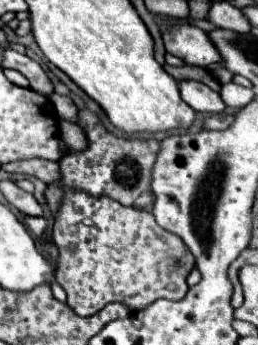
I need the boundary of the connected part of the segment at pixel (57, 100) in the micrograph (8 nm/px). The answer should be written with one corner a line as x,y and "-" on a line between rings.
52,94
52,96
50,96
50,102
54,104
54,108
56,108
56,112
58,112
60,118
66,118
66,120
70,120
70,122
76,122
78,110
76,110
76,106
72,104
70,98
60,96
60,94

